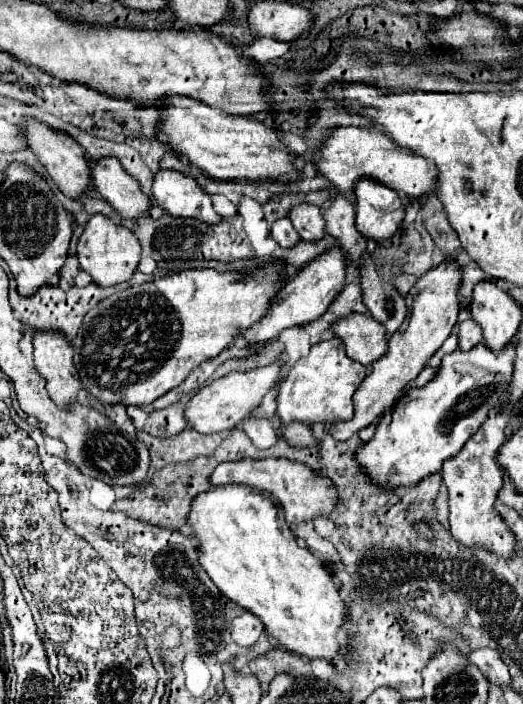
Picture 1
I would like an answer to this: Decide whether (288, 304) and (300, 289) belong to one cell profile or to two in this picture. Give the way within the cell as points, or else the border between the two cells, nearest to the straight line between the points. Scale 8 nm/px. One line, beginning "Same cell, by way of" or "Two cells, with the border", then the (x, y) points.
Same cell, by way of (296, 300)

